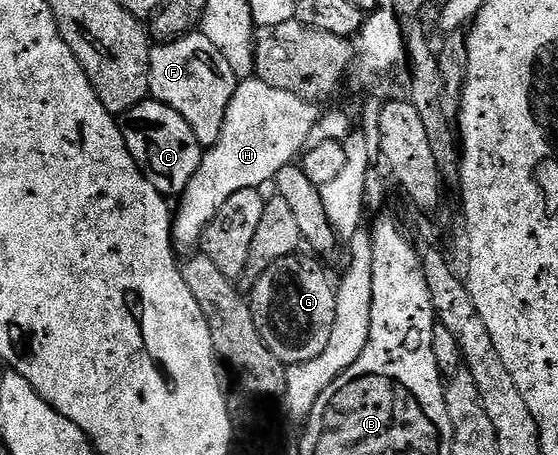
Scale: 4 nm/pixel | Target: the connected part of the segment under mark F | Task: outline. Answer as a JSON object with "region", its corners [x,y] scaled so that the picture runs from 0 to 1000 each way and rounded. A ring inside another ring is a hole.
{"region":[[[360,70],[314,84],[310,92],[289,92],[269,108],[265,196],[271,213],[312,237],[312,246],[319,246],[319,255],[341,273],[362,323],[387,319],[391,299],[398,299],[405,237],[412,237],[425,178],[405,132]]]}

